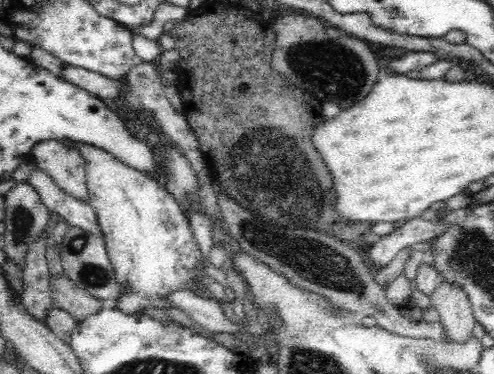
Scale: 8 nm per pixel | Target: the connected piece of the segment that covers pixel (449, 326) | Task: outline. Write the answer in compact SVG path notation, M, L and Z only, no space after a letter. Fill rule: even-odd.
M443 280L435 286L429 298L444 327L441 341L463 343L472 337L476 320L467 294L460 290L460 286Z

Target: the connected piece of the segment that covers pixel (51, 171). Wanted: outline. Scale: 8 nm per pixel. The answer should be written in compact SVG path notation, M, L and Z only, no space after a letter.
M57 139L39 141L29 156L66 194L82 202L88 200L86 163L72 143Z

